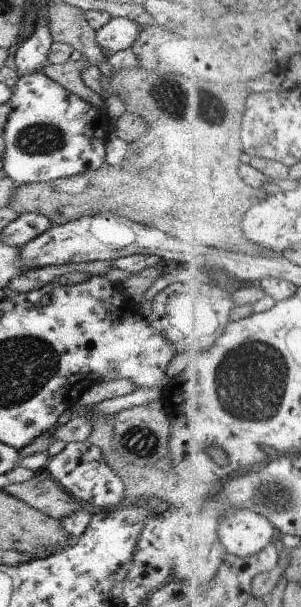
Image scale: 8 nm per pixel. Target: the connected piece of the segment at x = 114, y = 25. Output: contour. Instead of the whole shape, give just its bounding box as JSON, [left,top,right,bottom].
[96,17,141,53]

